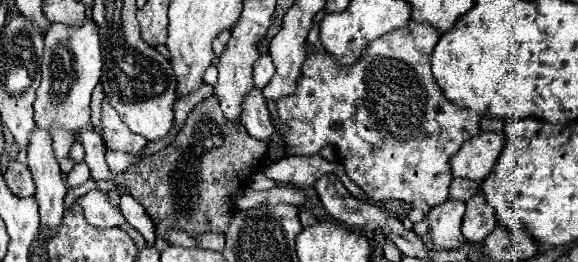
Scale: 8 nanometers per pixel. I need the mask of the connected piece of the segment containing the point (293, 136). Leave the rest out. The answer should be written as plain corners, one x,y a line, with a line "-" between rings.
410,19
406,27
372,41
362,59
348,69
338,67
330,53
320,55
308,47
308,59
302,67
296,91
292,97
276,103
280,121
286,127
286,139
292,145
292,153
314,155
324,145
330,145
334,147
338,161
344,165
346,175
360,189
364,189
368,197
376,201
424,201
430,207
444,203
452,183
448,161
464,141
480,133
480,115
450,103
436,85
430,71
430,53
434,51
438,39
440,35
436,35
432,27
412,23

